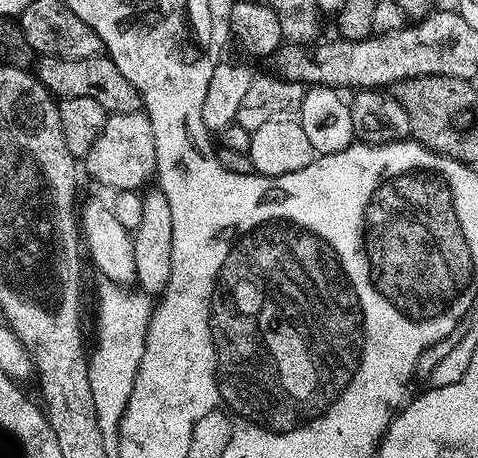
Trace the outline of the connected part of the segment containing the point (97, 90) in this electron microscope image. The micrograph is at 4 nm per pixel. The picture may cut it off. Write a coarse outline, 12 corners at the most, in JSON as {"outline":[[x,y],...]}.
{"outline":[[108,55],[42,57],[55,98],[96,99],[107,114],[143,112]]}

